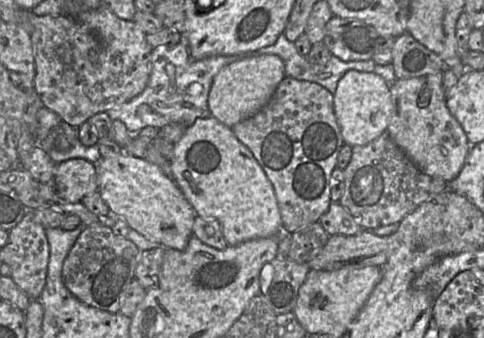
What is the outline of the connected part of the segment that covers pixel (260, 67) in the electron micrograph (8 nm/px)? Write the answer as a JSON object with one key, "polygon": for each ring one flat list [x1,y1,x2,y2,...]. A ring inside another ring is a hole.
{"polygon":[[274,54,247,56,224,66,214,76,209,91,208,108,211,115,232,128,265,107,285,76,284,61]]}

